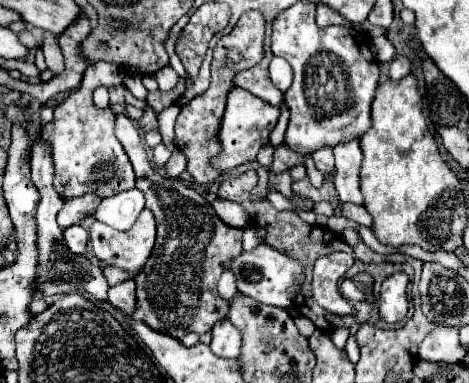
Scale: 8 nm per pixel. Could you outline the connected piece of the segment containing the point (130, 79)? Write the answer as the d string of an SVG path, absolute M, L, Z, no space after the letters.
M126 76L126 80L124 80L124 86L136 96L136 98L140 98L140 100L144 100L146 98L146 88L144 88L144 84L140 82L140 76Z

